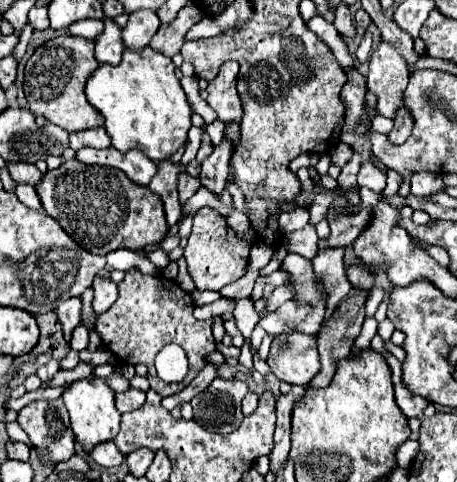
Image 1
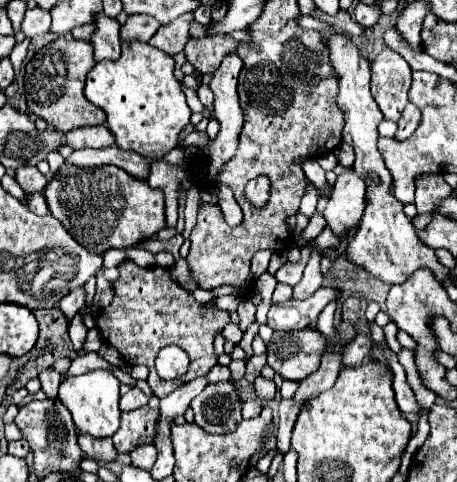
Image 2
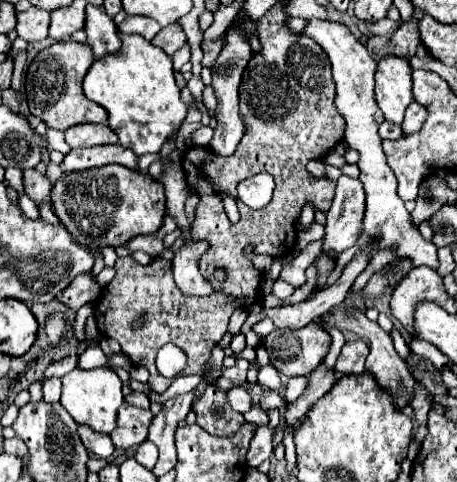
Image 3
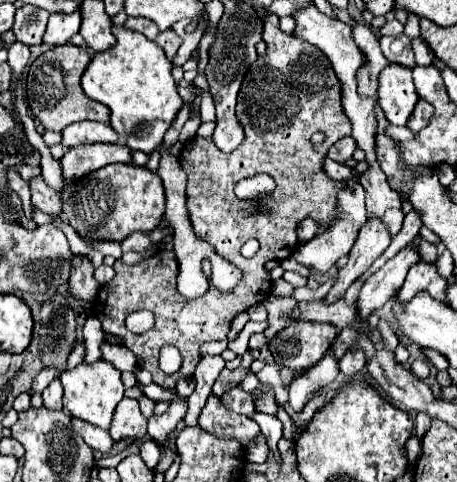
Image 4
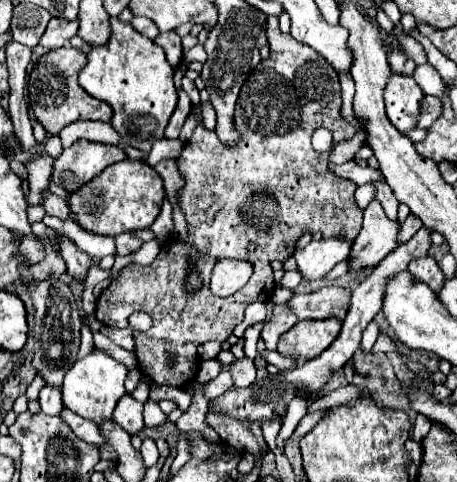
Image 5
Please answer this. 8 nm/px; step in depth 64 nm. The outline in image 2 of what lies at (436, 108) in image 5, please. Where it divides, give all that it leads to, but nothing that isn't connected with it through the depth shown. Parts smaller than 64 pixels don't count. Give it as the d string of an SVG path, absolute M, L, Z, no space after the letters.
M408 104L402 112L402 118L398 122L398 130L394 134L396 140L404 140L404 138L410 138L412 132L418 128L420 124L420 110L414 106L414 104Z

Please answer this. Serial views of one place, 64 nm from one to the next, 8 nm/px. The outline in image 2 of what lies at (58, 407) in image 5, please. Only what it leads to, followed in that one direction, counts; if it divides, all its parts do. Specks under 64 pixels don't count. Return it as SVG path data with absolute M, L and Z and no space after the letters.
M46 368L38 378L40 378L40 382L42 382L42 390L44 390L50 398L56 398L56 388L60 386L60 374L58 374L54 368Z

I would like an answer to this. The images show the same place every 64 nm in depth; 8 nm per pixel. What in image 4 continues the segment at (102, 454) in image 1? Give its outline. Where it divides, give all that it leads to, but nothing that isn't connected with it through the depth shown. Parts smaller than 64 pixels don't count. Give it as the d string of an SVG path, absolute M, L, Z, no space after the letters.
M72 418L72 428L84 438L84 442L86 442L92 450L102 452L102 454L110 452L110 448L112 448L112 438L110 438L110 434L108 434L106 430L96 428L94 424L88 424L88 422L76 420L76 418Z

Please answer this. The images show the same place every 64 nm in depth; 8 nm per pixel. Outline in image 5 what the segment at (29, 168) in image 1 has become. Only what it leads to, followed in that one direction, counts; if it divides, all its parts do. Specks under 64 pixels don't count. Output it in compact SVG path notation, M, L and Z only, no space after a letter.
M46 192L42 208L46 210L46 214L50 214L50 216L58 216L58 218L68 218L68 214L70 214L66 200L64 200L62 196L52 194L52 192Z

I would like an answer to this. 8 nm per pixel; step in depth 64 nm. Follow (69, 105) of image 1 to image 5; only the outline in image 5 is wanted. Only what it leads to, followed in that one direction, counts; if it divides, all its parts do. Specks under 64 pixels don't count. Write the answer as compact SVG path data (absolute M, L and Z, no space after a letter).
M64 46L58 50L50 50L34 64L28 78L28 98L36 120L46 128L46 132L58 134L64 126L78 120L110 122L112 108L102 100L96 100L90 94L86 94L86 90L82 90L82 86L78 84L78 74L86 66L86 62L88 60L84 50Z

